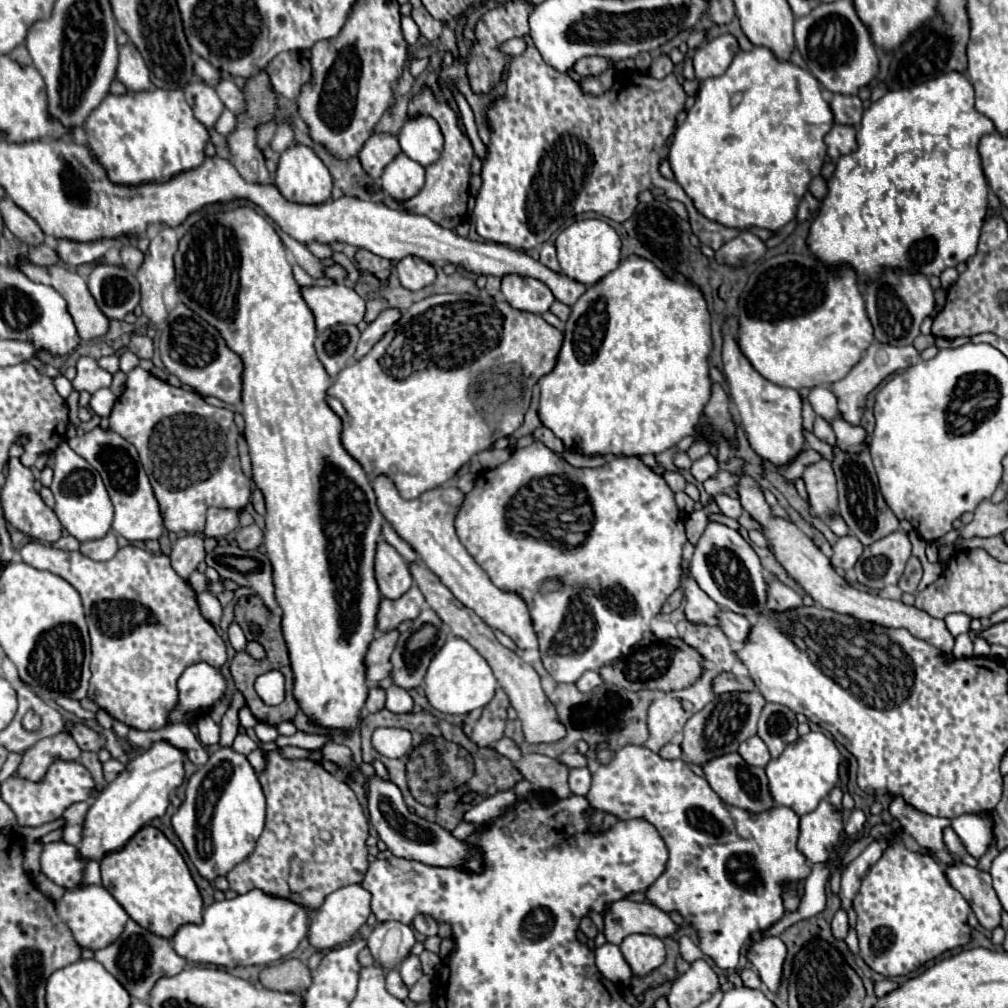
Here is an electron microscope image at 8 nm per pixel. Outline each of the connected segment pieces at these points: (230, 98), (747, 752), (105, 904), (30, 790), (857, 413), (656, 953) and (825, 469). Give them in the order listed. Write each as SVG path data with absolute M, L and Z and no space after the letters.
M222 79L220 85L216 87L216 93L218 93L218 97L222 99L222 103L224 103L232 113L240 115L240 113L246 111L246 99L244 99L244 93L242 93L242 89L240 89L234 81Z
M752 735L750 739L746 739L746 743L742 743L740 755L742 755L742 759L746 763L756 765L756 767L766 767L766 763L770 761L768 747L766 747L766 743L758 735Z
M102 885L66 889L62 899L56 901L56 913L62 919L62 923L72 931L72 935L80 943L80 947L90 949L90 951L98 951L102 947L108 947L110 943L114 943L114 939L118 939L122 935L124 925L128 921L128 913Z
M54 761L46 773L46 779L40 783L32 783L18 777L8 777L2 783L2 799L16 813L20 827L40 827L48 821L62 817L62 813L78 801L90 801L98 793L94 791L94 781L90 771L74 761Z
M874 341L868 351L864 353L864 357L860 359L860 363L840 381L836 381L834 385L830 385L832 393L838 397L838 409L842 413L842 417L854 425L860 423L860 417L864 413L864 399L866 395L878 385L882 383L888 375L900 371L900 369L906 369L914 363L920 361L920 353L914 345L906 345L906 347L898 347L898 345L888 345L888 343L878 343Z
M632 933L620 943L620 951L634 975L646 977L652 969L660 967L666 961L664 941L656 935L640 935Z
M820 459L806 467L802 475L808 495L810 495L810 509L814 515L832 515L838 509L838 493L836 493L836 477L832 463Z

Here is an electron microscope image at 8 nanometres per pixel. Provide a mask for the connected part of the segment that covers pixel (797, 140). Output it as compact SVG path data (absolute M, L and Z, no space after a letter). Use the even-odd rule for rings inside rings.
M754 47L752 51L740 51L724 75L700 83L694 107L674 133L668 161L676 181L704 217L726 227L756 225L778 231L796 217L798 199L804 197L810 181L820 175L826 157L824 135L832 125L834 113L822 97L818 79L792 61L780 61L768 47ZM736 93L740 93L740 103L732 105Z

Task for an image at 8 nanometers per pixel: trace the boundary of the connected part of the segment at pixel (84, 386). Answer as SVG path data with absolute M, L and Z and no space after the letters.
M80 357L76 363L76 377L72 381L74 391L88 391L90 395L96 393L102 387L110 387L112 375L104 371L96 359L92 357Z

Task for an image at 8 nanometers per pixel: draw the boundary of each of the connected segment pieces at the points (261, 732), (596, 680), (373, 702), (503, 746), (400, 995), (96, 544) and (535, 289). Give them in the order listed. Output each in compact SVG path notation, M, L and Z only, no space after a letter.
M258 723L258 725L254 727L254 731L256 731L258 739L260 739L260 741L264 741L264 743L276 741L276 737L278 737L276 727L270 727L270 725L266 725L266 723Z
M586 671L578 681L576 681L576 687L582 691L582 693L588 693L592 691L594 687L598 687L602 683L602 677L598 671Z
M372 685L368 701L366 701L366 711L376 713L376 711L384 709L384 701L386 701L386 691L382 687L378 687L378 685Z
M502 737L496 745L494 745L494 749L502 755L502 757L506 757L506 759L510 759L512 763L516 763L520 757L522 757L522 753L520 753L520 747L512 741L512 739L508 739L508 737Z
M392 969L388 975L386 975L386 989L388 993L392 993L396 999L406 999L408 997L408 987L404 985L400 973L396 969Z
M110 529L102 539L94 539L90 543L82 543L80 551L84 555L88 555L90 559L94 559L94 561L108 561L108 559L112 559L116 555L116 551L118 551L114 531Z
M504 275L502 277L502 293L506 301L520 311L542 315L550 309L554 303L552 291L534 277L522 277L522 275Z

